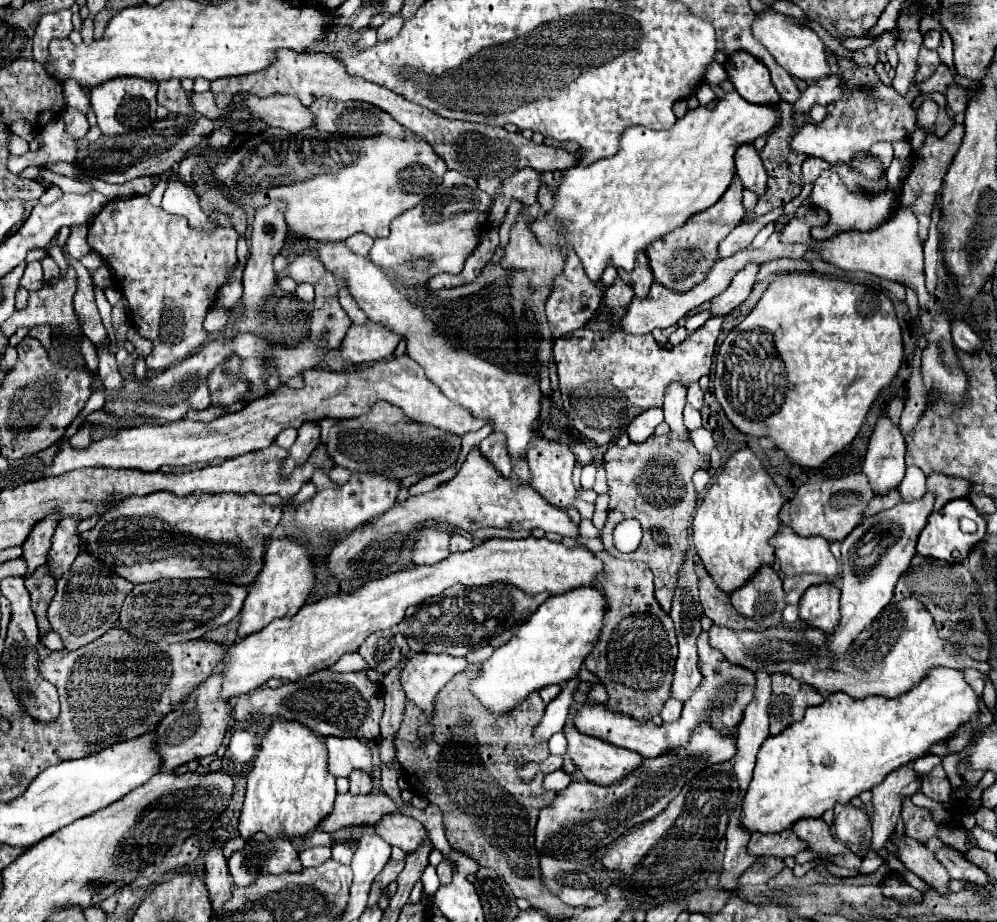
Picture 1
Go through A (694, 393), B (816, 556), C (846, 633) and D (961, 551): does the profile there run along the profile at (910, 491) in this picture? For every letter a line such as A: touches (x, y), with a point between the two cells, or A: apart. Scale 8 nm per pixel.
A: apart
B: apart
C: touches (915, 499)
D: apart

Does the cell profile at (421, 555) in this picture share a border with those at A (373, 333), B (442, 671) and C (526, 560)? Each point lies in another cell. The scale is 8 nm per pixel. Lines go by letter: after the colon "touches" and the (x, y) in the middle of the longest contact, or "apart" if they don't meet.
A: apart
B: apart
C: touches (433, 563)

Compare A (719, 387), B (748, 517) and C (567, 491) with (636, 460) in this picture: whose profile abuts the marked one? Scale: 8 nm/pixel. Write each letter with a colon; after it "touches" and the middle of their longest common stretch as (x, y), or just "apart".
A: apart
B: touches (695, 511)
C: apart

